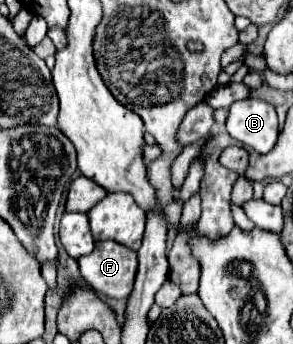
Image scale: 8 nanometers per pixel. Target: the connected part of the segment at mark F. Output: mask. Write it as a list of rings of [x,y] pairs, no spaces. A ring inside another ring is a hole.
[[[99,241],[93,253],[79,259],[79,269],[95,293],[127,299],[137,273],[137,253],[117,241]]]

